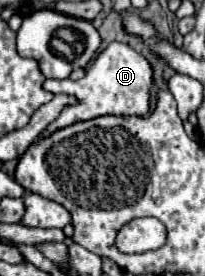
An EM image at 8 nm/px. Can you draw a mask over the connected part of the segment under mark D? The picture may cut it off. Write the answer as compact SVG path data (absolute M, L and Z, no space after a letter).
M111 42L87 68L87 74L81 80L45 80L43 90L53 92L53 94L67 94L75 96L77 104L69 104L61 110L59 118L51 122L39 138L47 138L53 132L83 122L91 120L97 116L105 114L117 114L117 116L145 116L149 112L149 88L153 84L153 72L149 62L129 48L127 44L121 42Z

